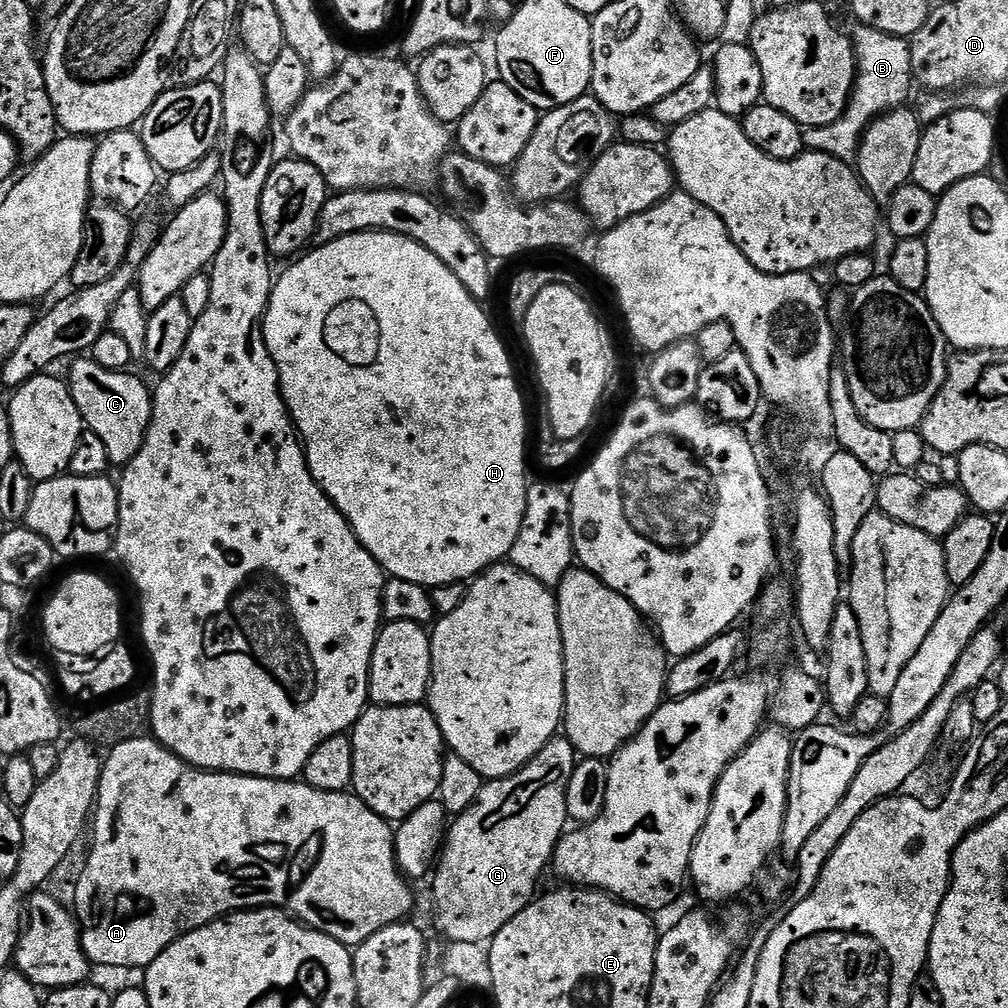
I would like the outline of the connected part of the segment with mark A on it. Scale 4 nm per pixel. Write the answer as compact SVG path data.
M147 735L138 736L130 742L122 742L118 746L114 746L103 757L104 769L100 775L100 785L98 786L98 794L96 795L96 806L94 809L94 819L90 824L90 836L92 832L92 849L88 852L88 861L84 864L84 869L80 872L80 877L76 880L76 908L74 907L74 915L80 925L80 941L84 947L84 952L88 955L89 961L93 965L109 964L112 968L137 968L143 970L149 964L154 962L154 958L158 958L158 954L165 952L175 940L180 939L188 932L198 930L202 926L206 926L210 922L220 920L223 916L231 916L234 912L242 912L254 908L262 908L271 906L281 909L288 913L289 916L300 921L301 924L312 928L315 932L326 934L330 938L334 938L338 942L349 946L355 946L366 942L366 938L370 938L374 934L378 934L378 930L382 930L391 924L398 924L409 919L408 916L412 912L412 888L403 872L400 871L398 862L396 861L396 837L394 828L389 821L382 819L378 814L374 814L374 810L370 810L370 806L366 806L366 802L362 802L351 791L346 792L323 792L317 788L312 788L306 783L297 782L296 780L267 780L261 776L236 776L232 772L201 772L194 766L190 766L182 758L175 756L170 750L166 750L158 743L155 738L149 738Z

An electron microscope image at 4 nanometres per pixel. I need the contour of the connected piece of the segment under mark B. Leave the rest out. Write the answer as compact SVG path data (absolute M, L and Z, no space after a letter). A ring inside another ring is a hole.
M861 24L856 28L851 35L857 58L856 84L848 100L847 110L843 112L842 118L836 119L830 126L810 128L804 133L804 144L809 151L829 153L848 163L857 159L862 135L870 123L885 112L905 105L911 88L914 88L909 41Z

